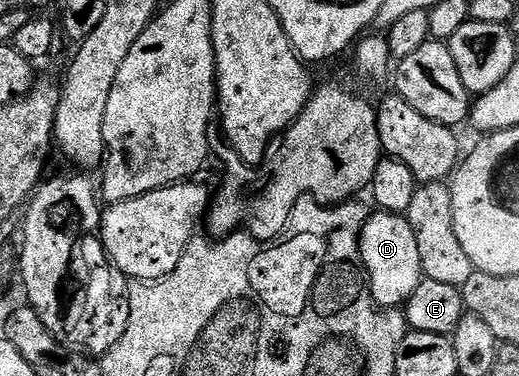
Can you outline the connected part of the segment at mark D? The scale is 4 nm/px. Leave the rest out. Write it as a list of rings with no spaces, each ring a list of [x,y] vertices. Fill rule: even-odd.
[[[389,212],[371,213],[370,219],[362,225],[358,253],[369,275],[371,296],[382,308],[401,307],[422,283],[424,275],[420,248],[416,244],[416,232],[412,232],[409,217]]]

